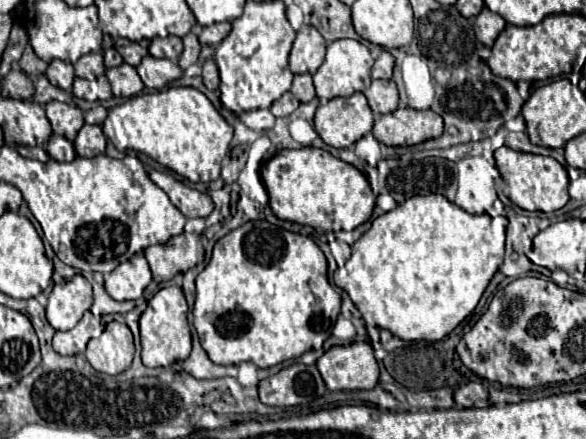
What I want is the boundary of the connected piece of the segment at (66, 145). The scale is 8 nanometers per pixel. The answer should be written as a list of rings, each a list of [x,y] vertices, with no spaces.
[[[52,135],[46,143],[46,151],[52,159],[56,161],[72,161],[76,157],[76,151],[74,151],[74,143],[68,141],[66,137],[62,135]]]

